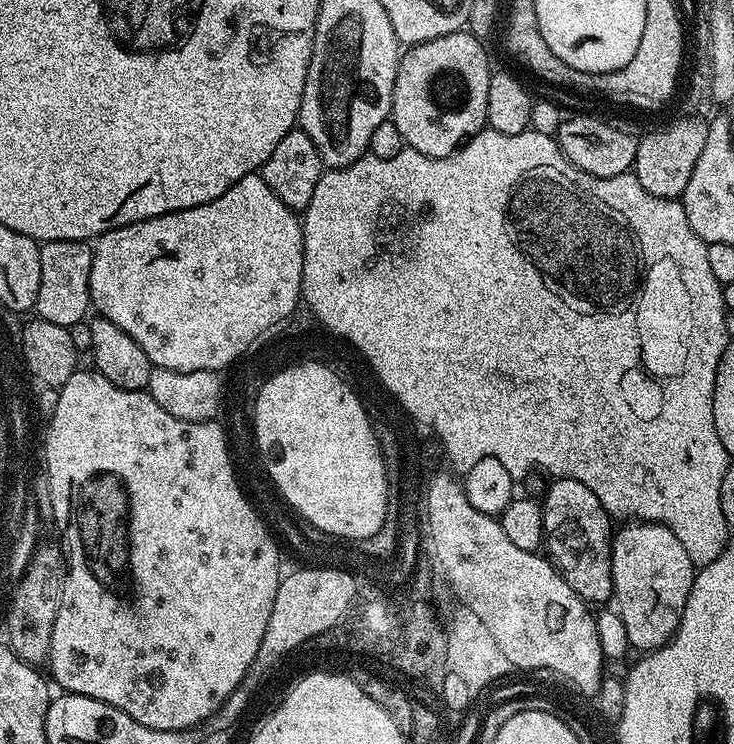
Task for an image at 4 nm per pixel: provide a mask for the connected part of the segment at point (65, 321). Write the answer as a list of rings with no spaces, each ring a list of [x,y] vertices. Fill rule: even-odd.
[[[46,240],[40,244],[40,261],[42,262],[42,278],[38,282],[38,298],[34,309],[35,315],[46,322],[54,322],[54,326],[70,329],[76,324],[85,323],[87,312],[90,312],[90,266],[92,265],[91,243],[83,240]]]

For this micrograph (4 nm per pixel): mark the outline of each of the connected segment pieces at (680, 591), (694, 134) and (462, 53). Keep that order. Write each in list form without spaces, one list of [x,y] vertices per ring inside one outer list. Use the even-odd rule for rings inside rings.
[[[628,522],[625,528],[617,527],[612,538],[612,595],[614,608],[620,613],[622,623],[633,649],[637,653],[655,652],[676,632],[680,624],[680,611],[686,606],[690,586],[694,582],[697,569],[690,562],[690,554],[682,547],[682,542],[666,527],[655,522]]]
[[[696,114],[685,117],[685,120],[676,120],[657,132],[648,132],[644,137],[639,137],[634,175],[638,182],[642,182],[642,187],[657,198],[674,200],[683,197],[686,182],[690,182],[690,174],[694,174],[694,166],[698,166],[698,157],[706,146],[709,121]]]
[[[468,30],[451,32],[430,42],[411,45],[401,55],[398,74],[394,82],[391,120],[398,126],[405,145],[415,152],[427,156],[448,156],[466,140],[484,131],[486,114],[486,90],[490,90],[493,69],[488,68],[488,52],[483,48],[481,37],[473,36]]]

